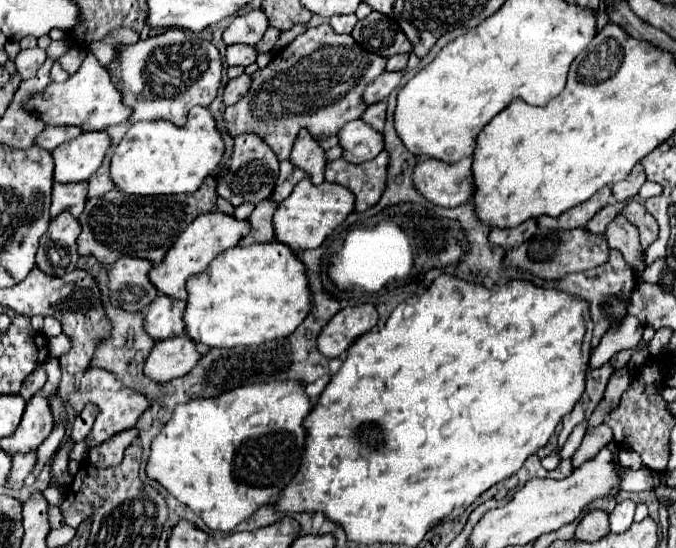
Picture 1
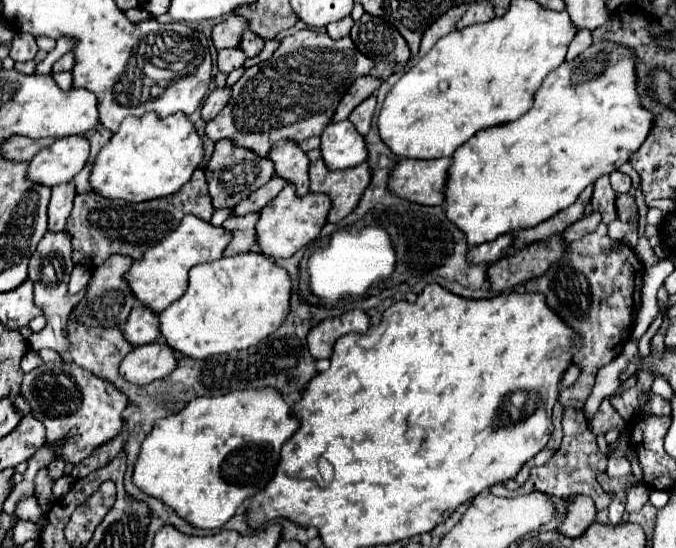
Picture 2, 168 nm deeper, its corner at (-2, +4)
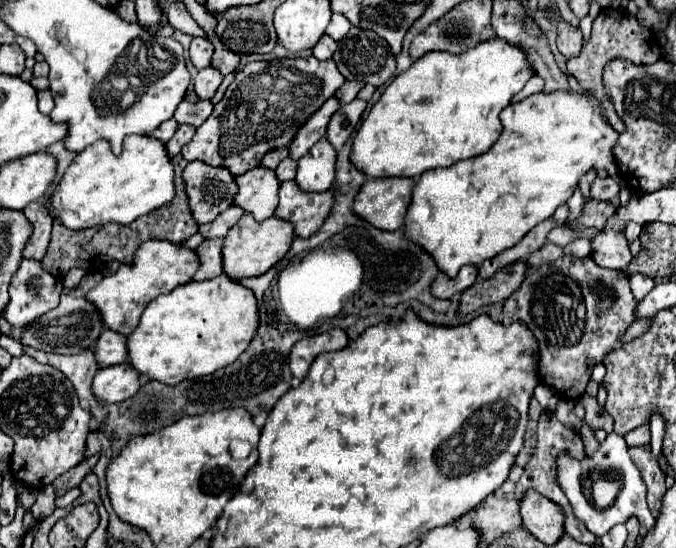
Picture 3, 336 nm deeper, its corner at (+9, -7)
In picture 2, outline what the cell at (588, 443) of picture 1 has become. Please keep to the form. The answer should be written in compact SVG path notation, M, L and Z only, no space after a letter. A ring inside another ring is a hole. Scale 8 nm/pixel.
M606 397L602 403L600 403L600 409L598 413L594 415L594 419L590 421L590 429L598 435L598 433L606 433L608 429L622 429L624 427L624 419L620 417L620 413L612 407L610 399Z

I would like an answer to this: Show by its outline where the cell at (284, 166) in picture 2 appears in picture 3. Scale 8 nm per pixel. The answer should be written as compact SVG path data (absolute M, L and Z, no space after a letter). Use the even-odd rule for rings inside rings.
M257 166L249 172L237 176L239 192L235 196L235 206L251 212L255 220L265 220L275 214L279 206L279 178L275 170Z

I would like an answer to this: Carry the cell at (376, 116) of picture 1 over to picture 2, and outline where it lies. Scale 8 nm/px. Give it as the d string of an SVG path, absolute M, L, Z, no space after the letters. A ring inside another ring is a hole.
M376 95L368 97L366 101L362 101L362 105L358 105L352 113L350 113L350 123L356 127L356 131L360 135L368 133L370 129L370 121L372 121L372 113L374 113L374 107L376 107Z

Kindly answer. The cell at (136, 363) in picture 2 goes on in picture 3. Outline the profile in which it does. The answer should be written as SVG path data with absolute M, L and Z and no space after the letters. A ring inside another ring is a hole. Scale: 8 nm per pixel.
M129 364L109 366L93 378L93 394L105 402L121 402L133 398L141 388L141 374Z

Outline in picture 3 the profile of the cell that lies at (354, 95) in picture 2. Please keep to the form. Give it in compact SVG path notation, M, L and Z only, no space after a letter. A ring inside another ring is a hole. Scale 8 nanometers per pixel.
M333 96L323 104L323 108L319 108L313 114L313 118L307 120L307 124L303 124L301 132L297 132L297 140L293 140L293 144L289 146L293 160L299 160L303 154L309 152L309 148L313 144L317 144L321 138L325 138L327 124L329 124L333 112L337 112L339 108L341 108L341 102L337 96Z

